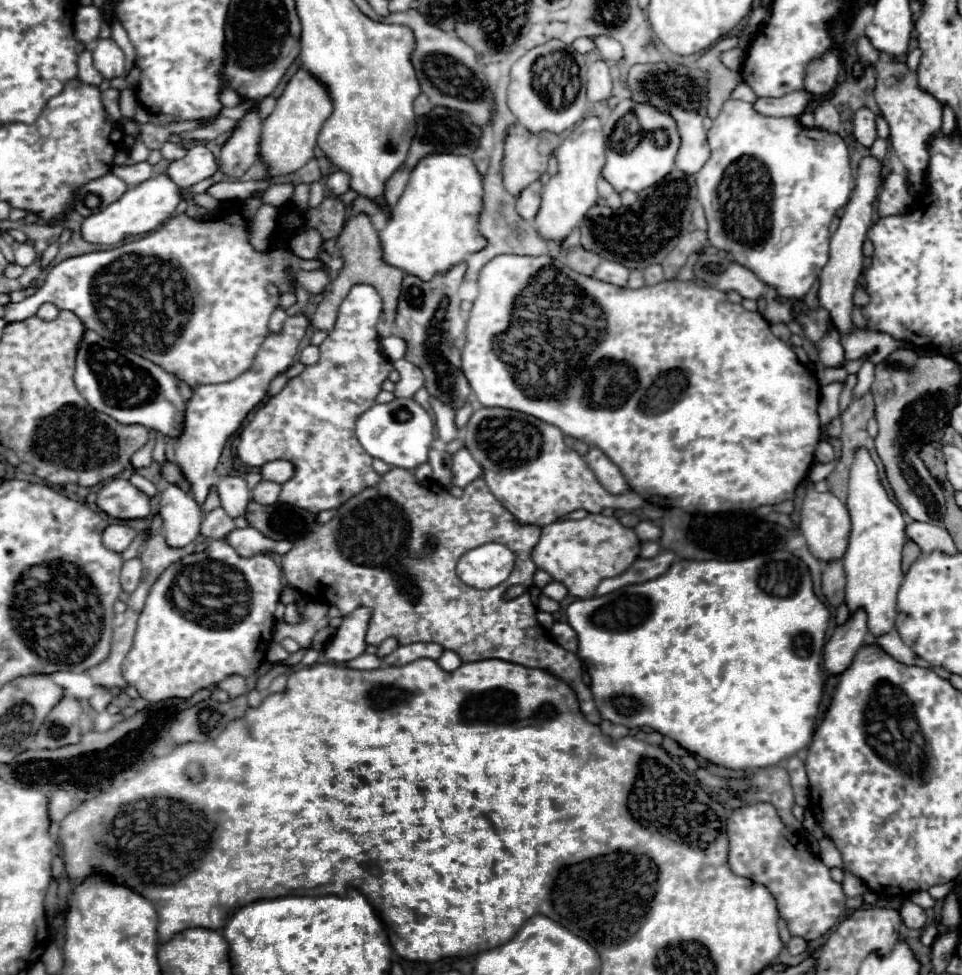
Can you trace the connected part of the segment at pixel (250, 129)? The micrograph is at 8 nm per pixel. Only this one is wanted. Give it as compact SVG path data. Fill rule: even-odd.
M253 108L245 118L239 120L233 136L221 150L221 172L233 178L241 178L251 164L257 160L259 150L259 134L261 134L261 118L257 116L257 108Z

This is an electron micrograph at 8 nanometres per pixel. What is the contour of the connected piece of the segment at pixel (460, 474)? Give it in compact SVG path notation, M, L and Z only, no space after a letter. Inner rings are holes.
M461 448L453 454L453 484L465 488L469 482L479 478L483 468L473 460L467 448Z

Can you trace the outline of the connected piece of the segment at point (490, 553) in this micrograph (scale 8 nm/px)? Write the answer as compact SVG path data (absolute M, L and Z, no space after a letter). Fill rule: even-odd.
M483 544L461 556L457 576L473 588L493 588L513 570L511 550L503 544Z

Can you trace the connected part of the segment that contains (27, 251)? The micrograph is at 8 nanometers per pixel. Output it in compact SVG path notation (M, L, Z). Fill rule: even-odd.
M13 242L13 252L15 252L15 262L21 264L21 266L29 266L37 258L37 252L31 244Z

